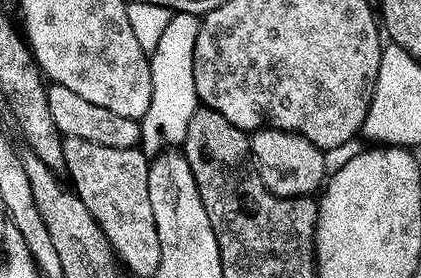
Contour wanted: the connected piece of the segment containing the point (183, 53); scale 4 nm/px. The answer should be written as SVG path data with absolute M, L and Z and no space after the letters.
M171 16L167 28L160 35L160 41L149 54L148 62L153 91L149 109L145 111L140 121L140 149L145 153L147 160L154 160L167 146L181 146L187 135L188 122L191 121L195 109L200 105L194 79L194 49L198 24L199 22L192 17Z

